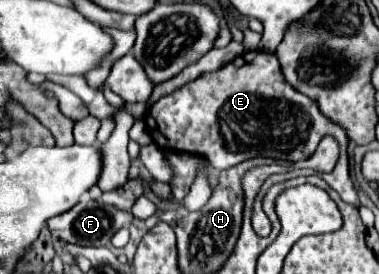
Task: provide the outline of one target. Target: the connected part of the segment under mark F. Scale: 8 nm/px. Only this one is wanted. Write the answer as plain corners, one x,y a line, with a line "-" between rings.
83,197
75,207
71,207
67,213
61,213
57,217
49,219
49,229
53,233
53,239
59,237
67,243
77,243
77,245
109,245
111,237
117,233
121,227
129,227
133,221
133,213
129,211
119,211
117,207
107,207
105,203
97,203
89,197

